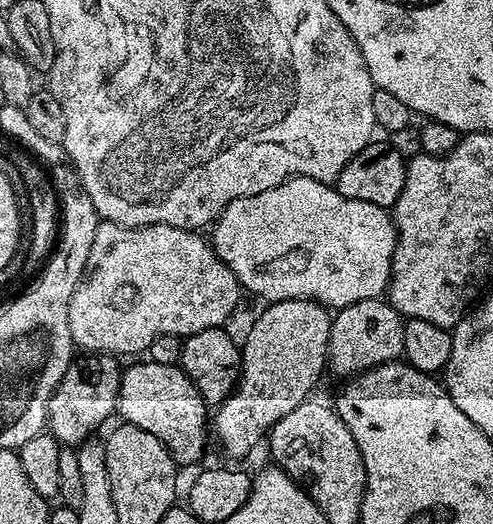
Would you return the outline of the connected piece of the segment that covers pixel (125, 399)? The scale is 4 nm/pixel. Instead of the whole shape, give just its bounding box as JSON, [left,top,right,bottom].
[117,359,211,466]

